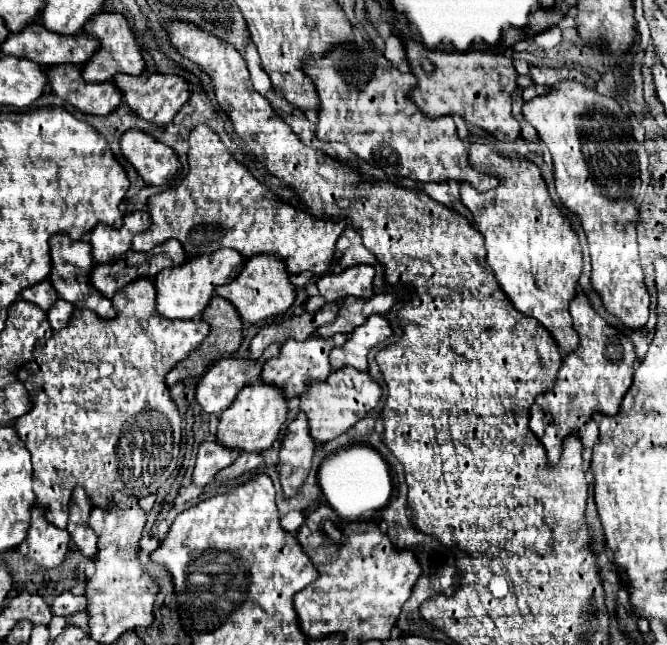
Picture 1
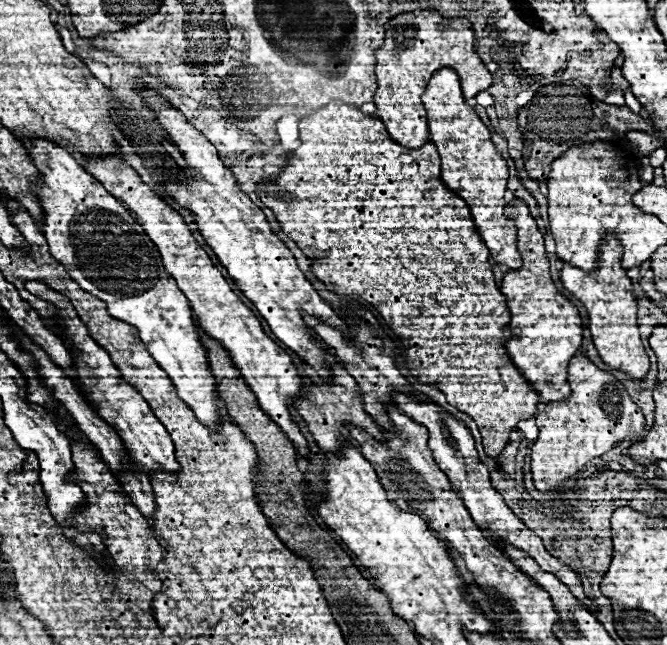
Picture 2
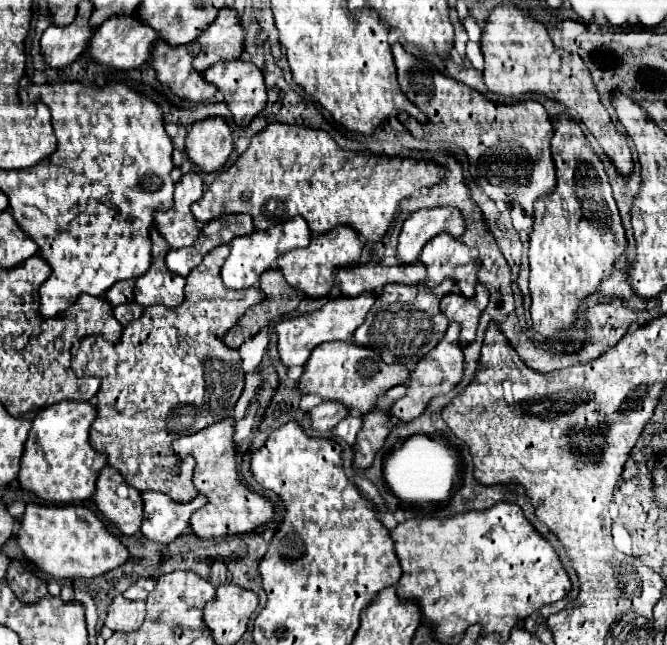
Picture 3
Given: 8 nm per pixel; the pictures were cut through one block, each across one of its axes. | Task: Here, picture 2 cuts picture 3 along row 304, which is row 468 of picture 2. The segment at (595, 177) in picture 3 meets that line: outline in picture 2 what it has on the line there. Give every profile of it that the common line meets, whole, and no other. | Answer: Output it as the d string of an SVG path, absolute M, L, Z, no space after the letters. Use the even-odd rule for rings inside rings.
M580 352L570 360L568 384L572 386L568 400L546 404L544 412L536 414L540 436L530 448L530 466L534 484L540 492L550 492L550 488L560 480L570 478L590 460L612 450L614 444L622 442L628 434L640 436L644 430L644 414L632 402L622 382L618 382L610 372L600 370Z

